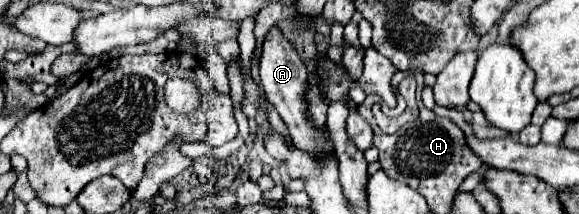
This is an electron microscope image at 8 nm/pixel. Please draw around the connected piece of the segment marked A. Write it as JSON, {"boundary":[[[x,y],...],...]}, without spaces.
{"boundary":[[[278,29],[270,31],[270,39],[264,41],[264,51],[262,51],[262,59],[260,59],[260,79],[262,79],[262,87],[266,91],[266,99],[274,105],[274,109],[280,113],[282,121],[288,125],[288,131],[294,139],[294,143],[308,151],[308,153],[322,153],[322,151],[330,151],[332,149],[332,141],[330,139],[322,139],[322,133],[310,123],[308,119],[308,105],[304,99],[304,89],[306,89],[306,81],[308,81],[308,71],[300,59],[300,55],[294,51],[294,47],[280,35]]]}

